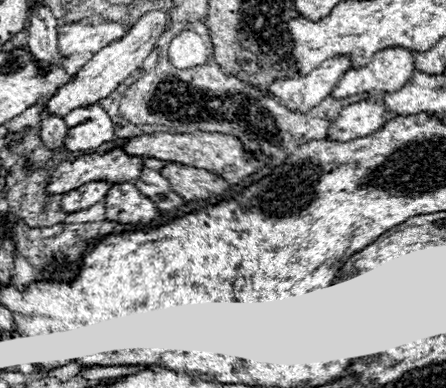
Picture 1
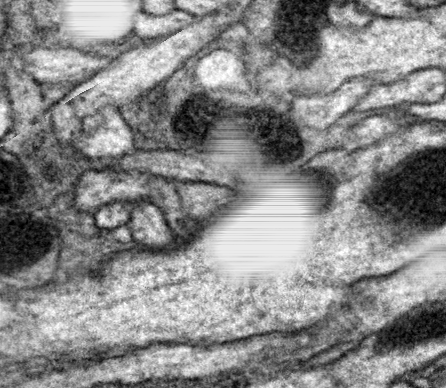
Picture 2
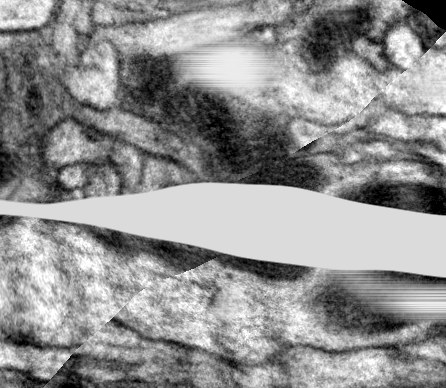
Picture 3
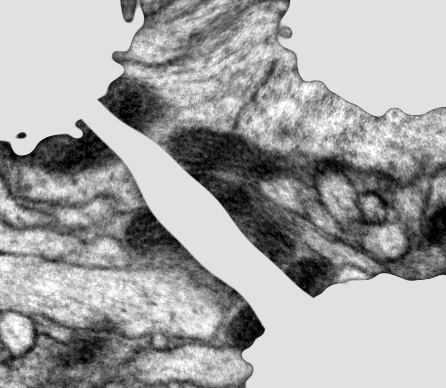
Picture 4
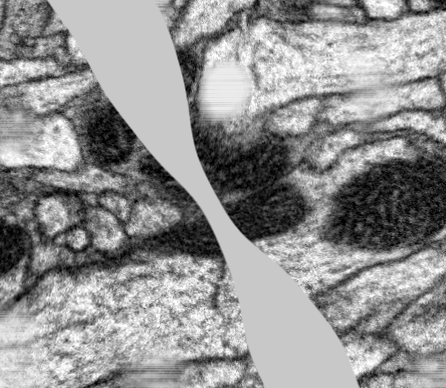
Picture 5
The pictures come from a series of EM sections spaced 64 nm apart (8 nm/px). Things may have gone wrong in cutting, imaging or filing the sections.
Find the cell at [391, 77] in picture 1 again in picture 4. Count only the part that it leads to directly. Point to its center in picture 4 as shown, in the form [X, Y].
[44, 242]

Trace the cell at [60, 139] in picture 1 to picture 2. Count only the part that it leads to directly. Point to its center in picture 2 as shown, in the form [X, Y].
[25, 94]

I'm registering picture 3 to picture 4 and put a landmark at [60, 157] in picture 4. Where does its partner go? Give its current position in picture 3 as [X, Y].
[392, 190]

